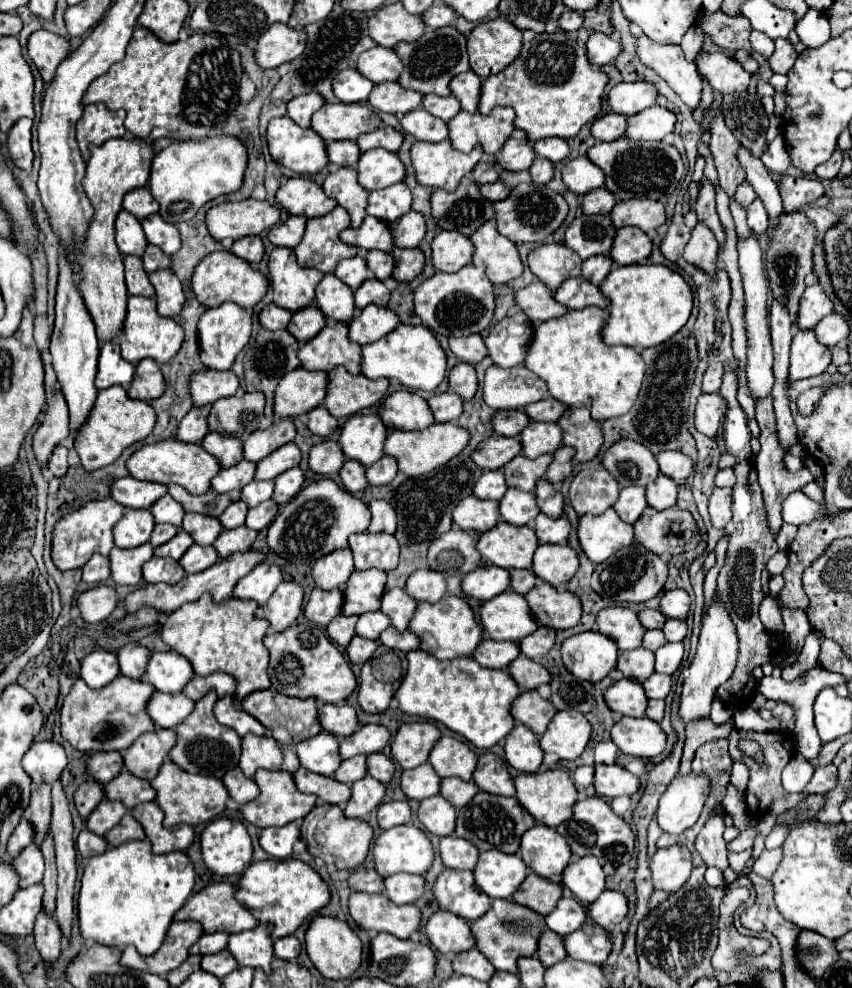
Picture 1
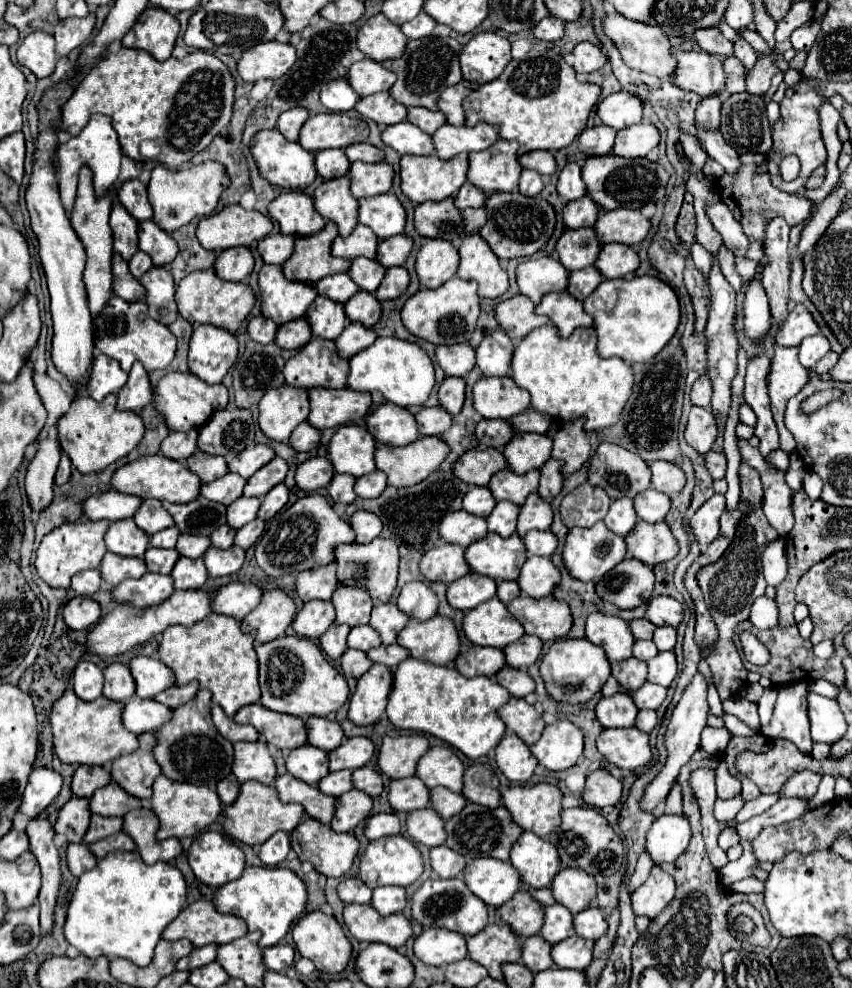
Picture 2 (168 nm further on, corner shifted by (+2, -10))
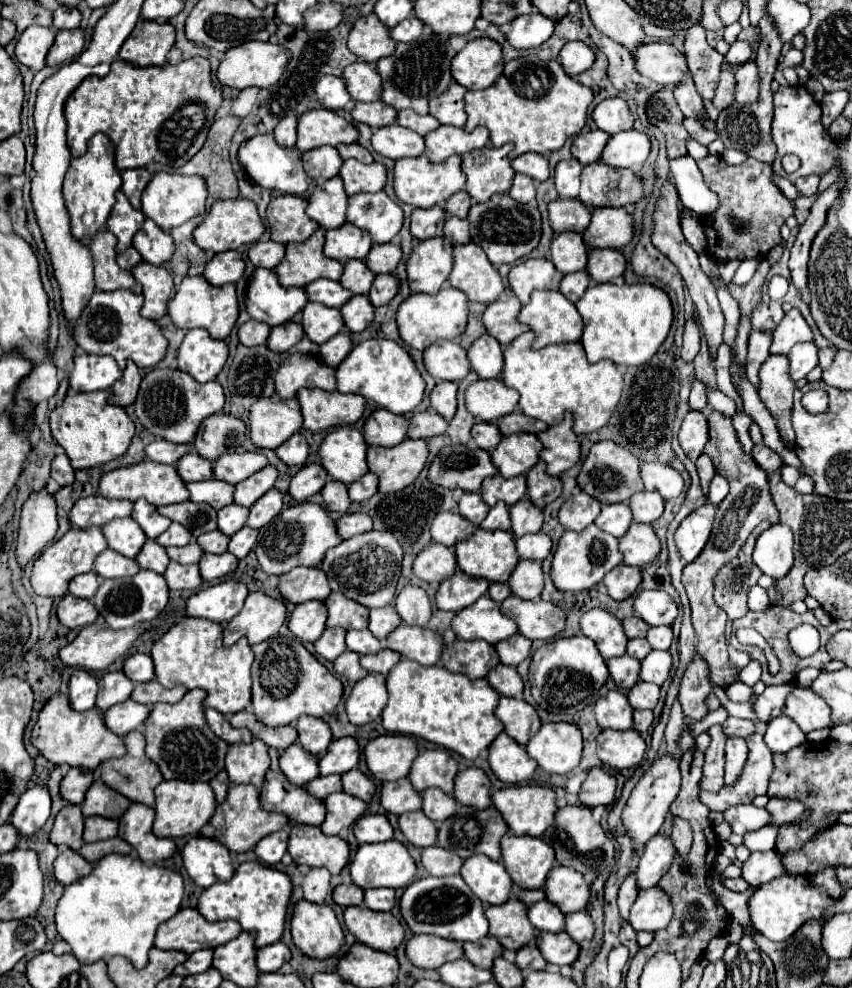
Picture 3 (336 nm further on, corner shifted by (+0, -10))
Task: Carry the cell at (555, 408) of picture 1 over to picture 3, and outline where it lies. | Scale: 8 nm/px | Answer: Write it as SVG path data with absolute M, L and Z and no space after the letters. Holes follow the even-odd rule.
M518 411L500 417L496 425L498 425L498 429L500 429L500 433L502 433L504 437L514 435L514 433L534 433L534 435L538 435L538 433L542 433L544 429L548 429L546 423L536 421L536 419L532 419L532 417L526 417L526 415L522 415L522 413L518 413Z

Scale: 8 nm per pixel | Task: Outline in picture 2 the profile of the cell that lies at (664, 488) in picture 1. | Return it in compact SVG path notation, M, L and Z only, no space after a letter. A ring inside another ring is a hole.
M646 489L634 497L634 507L636 507L638 517L648 523L664 521L666 513L670 511L670 505L672 505L670 497L662 495L662 491L654 491L654 489Z

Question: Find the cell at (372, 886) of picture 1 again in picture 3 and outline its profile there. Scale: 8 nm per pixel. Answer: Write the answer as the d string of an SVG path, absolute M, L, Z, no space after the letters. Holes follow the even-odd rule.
M342 883L342 885L334 887L332 901L340 907L360 905L360 903L364 903L364 891L360 887L356 887L354 883Z

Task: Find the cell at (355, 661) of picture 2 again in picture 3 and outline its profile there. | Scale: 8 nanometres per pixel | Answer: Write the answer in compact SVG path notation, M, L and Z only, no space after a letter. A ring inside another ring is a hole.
M344 651L344 653L334 661L334 671L336 671L338 675L346 677L348 681L360 681L360 679L364 679L366 671L364 671L364 667L360 667L358 659L360 659L360 655L356 655L356 653L352 653L352 651Z

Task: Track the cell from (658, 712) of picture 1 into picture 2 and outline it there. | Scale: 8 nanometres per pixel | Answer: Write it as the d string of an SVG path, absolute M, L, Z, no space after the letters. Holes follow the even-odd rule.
M642 709L638 713L638 717L636 717L636 727L640 731L644 731L644 733L650 733L656 727L656 723L658 723L656 711L652 711L652 709Z

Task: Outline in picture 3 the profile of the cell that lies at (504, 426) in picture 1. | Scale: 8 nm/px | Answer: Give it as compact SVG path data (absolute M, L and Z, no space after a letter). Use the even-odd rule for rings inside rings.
M478 421L478 423L474 423L474 427L472 427L472 439L474 439L474 443L476 443L480 449L484 449L484 451L490 453L490 451L500 443L502 435L500 435L500 431L498 431L498 427L496 427L494 423Z

